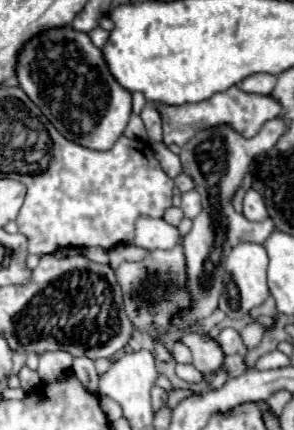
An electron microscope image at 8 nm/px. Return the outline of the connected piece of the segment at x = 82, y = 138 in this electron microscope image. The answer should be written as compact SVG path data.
M71 27L51 29L31 39L19 53L17 77L21 89L55 125L55 129L65 139L87 149L111 149L131 117L131 93L123 91L123 87L111 79L101 51L91 39Z

